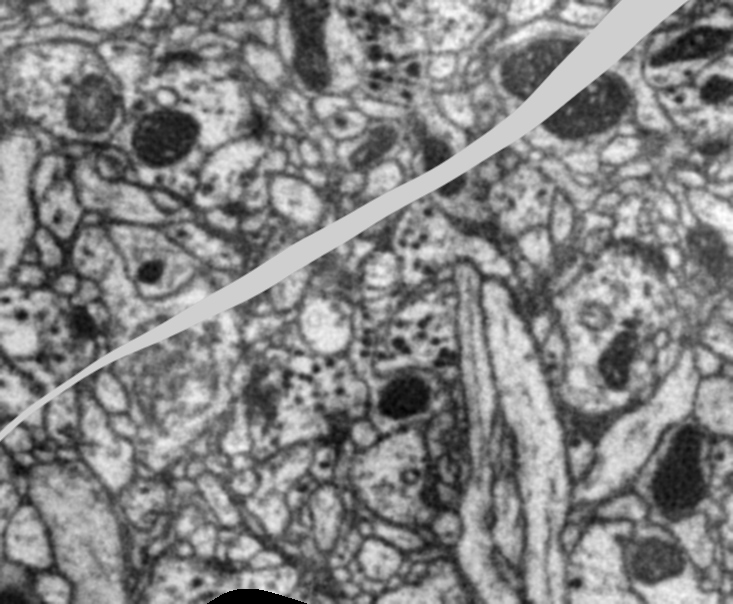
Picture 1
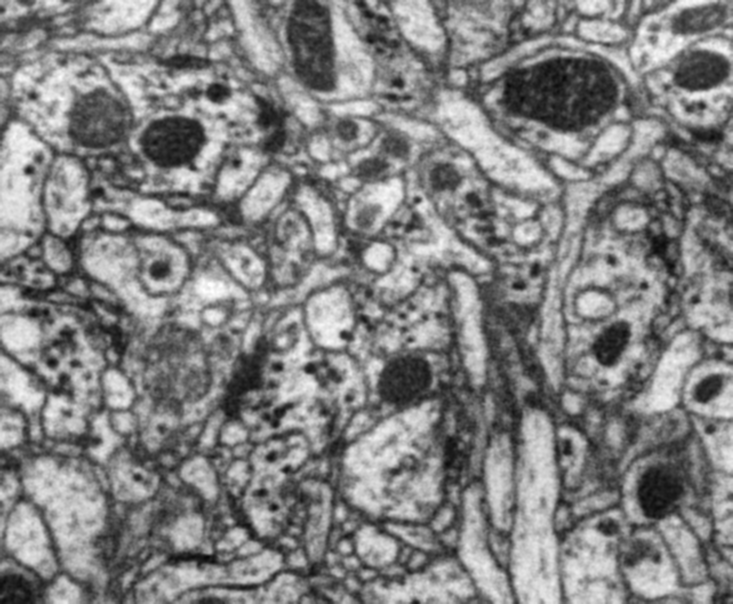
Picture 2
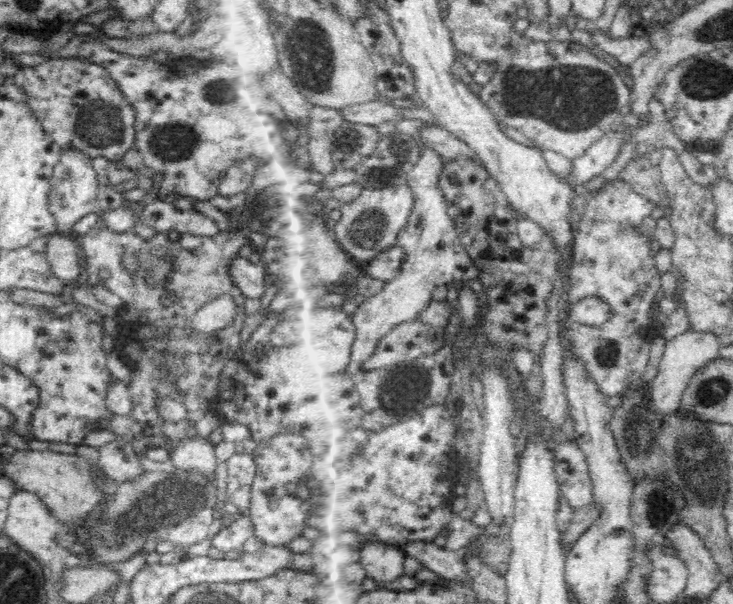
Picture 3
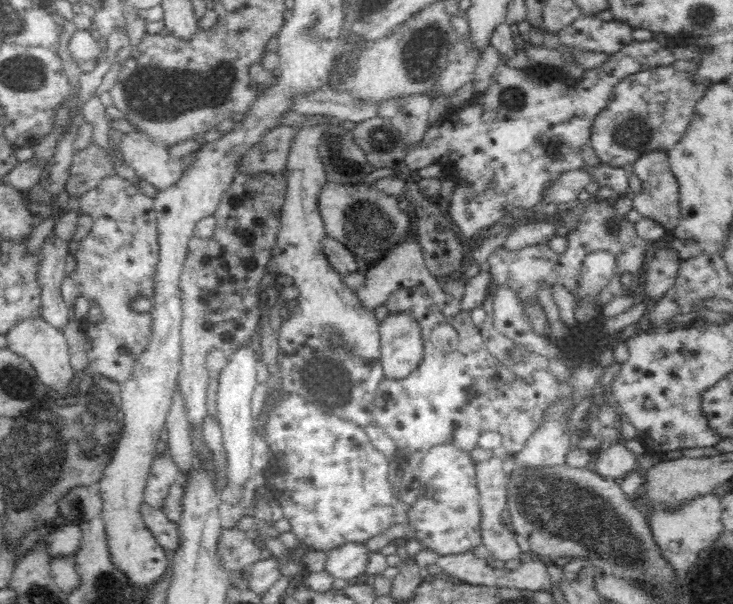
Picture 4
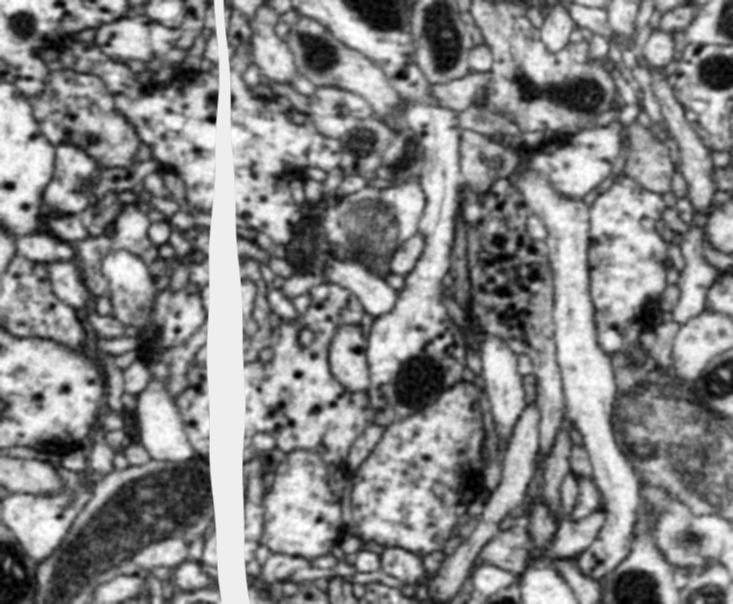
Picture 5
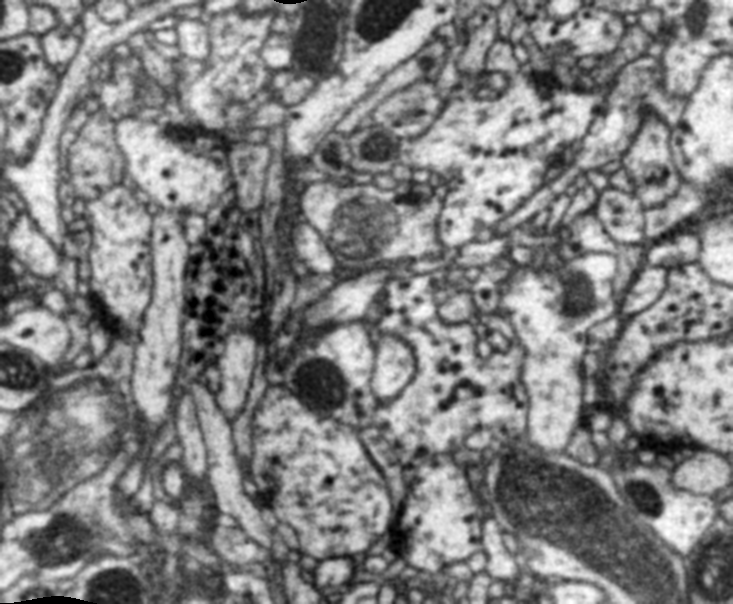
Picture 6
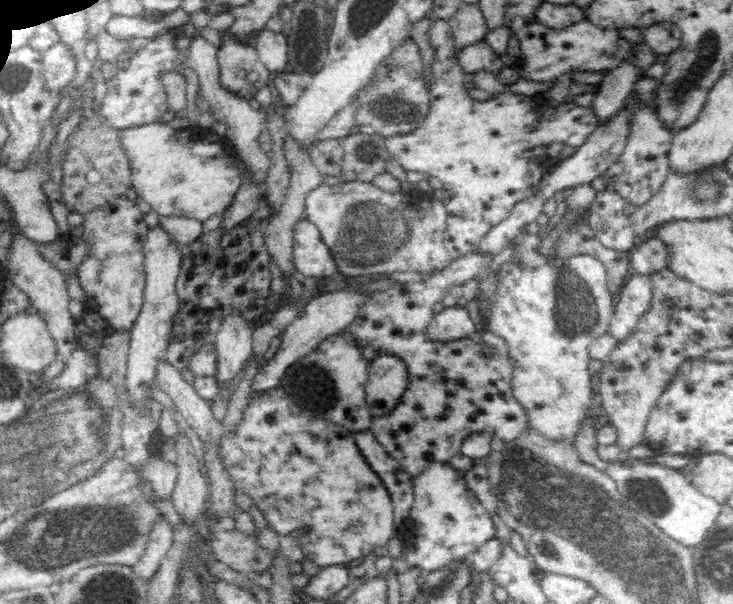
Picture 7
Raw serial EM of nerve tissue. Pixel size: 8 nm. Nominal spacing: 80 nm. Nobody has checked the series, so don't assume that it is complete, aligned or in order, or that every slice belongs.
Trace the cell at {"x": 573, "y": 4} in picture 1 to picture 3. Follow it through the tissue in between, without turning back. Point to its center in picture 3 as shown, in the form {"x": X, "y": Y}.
{"x": 626, "y": 50}

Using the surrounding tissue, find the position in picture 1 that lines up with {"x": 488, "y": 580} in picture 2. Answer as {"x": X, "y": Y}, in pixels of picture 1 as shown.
{"x": 493, "y": 592}

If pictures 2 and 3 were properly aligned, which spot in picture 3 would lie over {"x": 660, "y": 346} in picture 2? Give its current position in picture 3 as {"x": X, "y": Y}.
{"x": 657, "y": 352}

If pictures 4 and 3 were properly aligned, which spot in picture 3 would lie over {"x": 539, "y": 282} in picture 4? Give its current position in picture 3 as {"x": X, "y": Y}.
{"x": 192, "y": 276}

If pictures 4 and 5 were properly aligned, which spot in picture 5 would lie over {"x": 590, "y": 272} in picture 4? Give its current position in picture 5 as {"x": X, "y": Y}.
{"x": 130, "y": 273}

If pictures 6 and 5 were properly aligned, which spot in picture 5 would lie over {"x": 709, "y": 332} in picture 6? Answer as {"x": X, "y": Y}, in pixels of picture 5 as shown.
{"x": 8, "y": 335}

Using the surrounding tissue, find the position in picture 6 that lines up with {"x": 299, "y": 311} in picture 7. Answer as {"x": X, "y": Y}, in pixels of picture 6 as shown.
{"x": 302, "y": 311}

